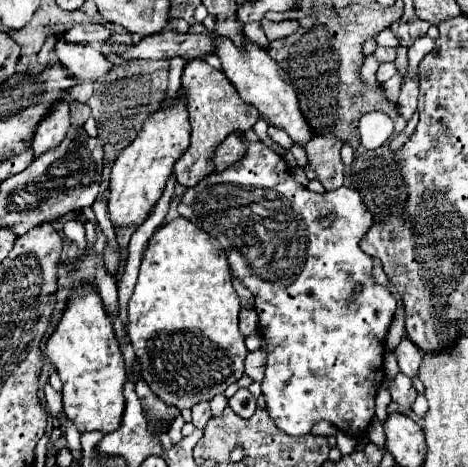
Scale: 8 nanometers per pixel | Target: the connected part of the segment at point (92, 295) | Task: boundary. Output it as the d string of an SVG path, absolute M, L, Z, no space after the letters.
M79 284L71 288L61 320L43 352L63 382L63 410L77 430L113 432L119 426L125 408L125 360L113 332L111 316L93 286Z

